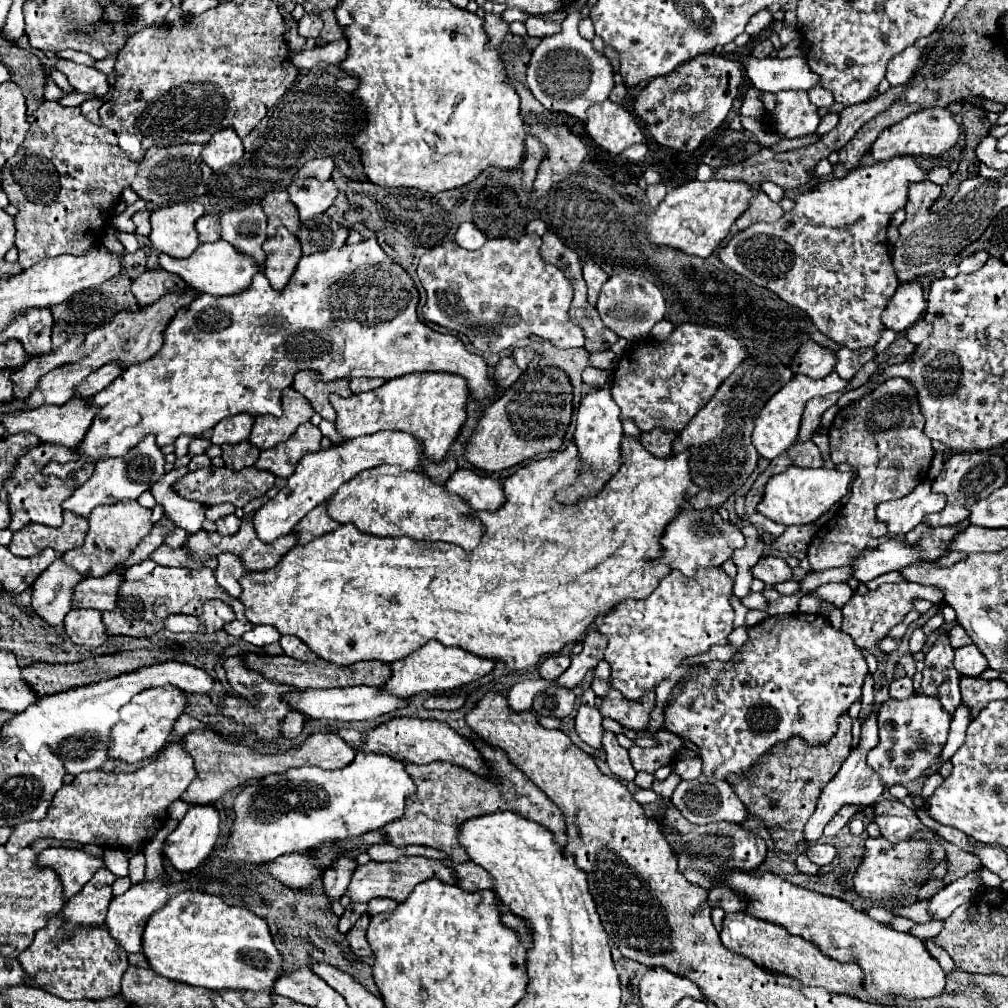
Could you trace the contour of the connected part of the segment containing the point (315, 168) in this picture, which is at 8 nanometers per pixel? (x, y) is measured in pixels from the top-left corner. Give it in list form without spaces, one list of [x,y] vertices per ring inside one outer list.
[[[322,158],[322,160],[312,160],[312,162],[306,162],[294,176],[294,180],[300,180],[300,182],[306,182],[306,180],[318,180],[318,182],[326,182],[330,180],[330,174],[334,170],[334,162],[332,158]]]

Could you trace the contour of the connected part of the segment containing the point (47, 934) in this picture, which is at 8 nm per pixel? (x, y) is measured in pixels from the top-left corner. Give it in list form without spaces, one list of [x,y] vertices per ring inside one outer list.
[[[62,912],[48,918],[46,926],[36,932],[34,942],[18,956],[26,970],[30,984],[38,986],[62,1000],[80,998],[110,998],[120,992],[120,978],[128,968],[128,954],[110,936],[106,926],[80,926],[72,928],[70,936],[64,938],[68,920]]]

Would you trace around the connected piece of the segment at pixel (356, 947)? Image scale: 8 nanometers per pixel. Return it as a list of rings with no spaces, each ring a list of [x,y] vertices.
[[[370,912],[362,914],[362,918],[354,924],[354,928],[346,934],[348,942],[350,942],[350,948],[356,956],[372,956],[372,948],[366,940],[366,928],[368,928],[368,922],[370,922]]]

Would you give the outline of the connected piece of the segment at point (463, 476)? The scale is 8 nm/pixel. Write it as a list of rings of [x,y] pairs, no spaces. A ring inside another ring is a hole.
[[[456,470],[444,484],[446,492],[460,496],[472,510],[496,510],[504,504],[502,482],[490,476],[474,474],[474,470]]]

